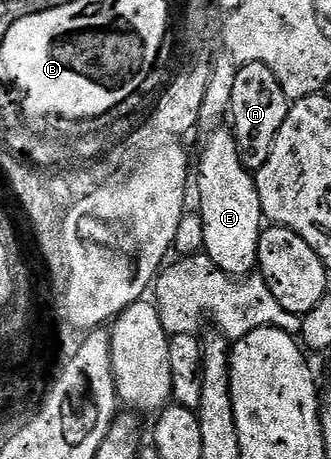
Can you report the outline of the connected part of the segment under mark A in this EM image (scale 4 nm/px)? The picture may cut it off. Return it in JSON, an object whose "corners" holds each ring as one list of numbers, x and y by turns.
{"corners":[[265,62,238,65,237,78,233,81,229,127,235,135,241,162,248,172,257,173,261,166,265,166,265,162,269,162,269,154,273,154,273,142,277,142,277,134,281,126,285,126,285,118,289,118,292,103,285,90,281,90,277,74,273,74]]}

